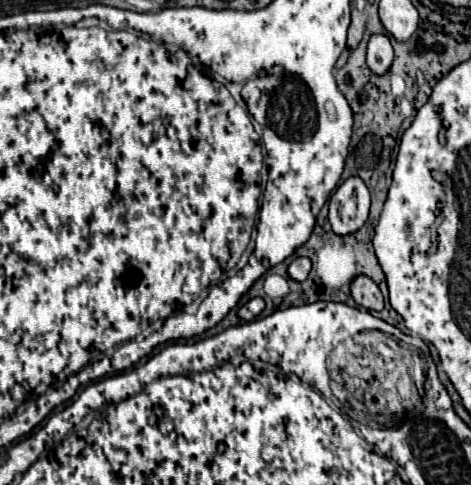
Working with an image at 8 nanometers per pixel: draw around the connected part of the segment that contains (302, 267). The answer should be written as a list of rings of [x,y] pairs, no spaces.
[[[306,257],[294,259],[294,261],[290,263],[290,267],[288,267],[288,273],[290,273],[292,279],[304,281],[304,279],[308,277],[308,273],[310,273],[310,259],[306,259]]]

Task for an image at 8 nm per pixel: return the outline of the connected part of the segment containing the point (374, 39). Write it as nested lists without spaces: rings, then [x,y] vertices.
[[[372,35],[368,43],[368,57],[366,57],[366,65],[370,67],[370,71],[374,75],[386,75],[390,71],[392,59],[394,53],[392,53],[390,39],[386,35]]]

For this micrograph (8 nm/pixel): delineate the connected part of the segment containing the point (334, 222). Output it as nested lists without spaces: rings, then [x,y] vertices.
[[[360,177],[346,179],[330,197],[330,225],[336,233],[356,233],[368,219],[370,191]]]

